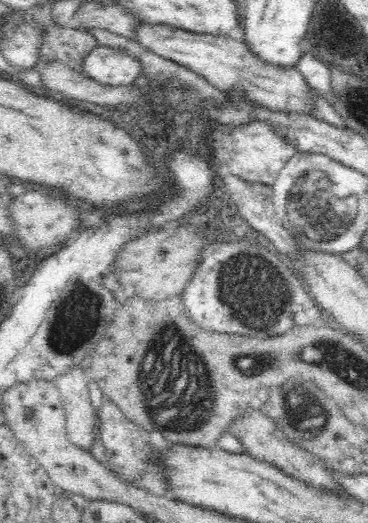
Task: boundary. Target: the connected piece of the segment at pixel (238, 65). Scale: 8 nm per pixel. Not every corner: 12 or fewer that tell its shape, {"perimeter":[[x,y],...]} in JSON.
{"perimeter":[[142,22],[136,42],[220,92],[272,111],[311,114],[294,67],[244,41]]}

